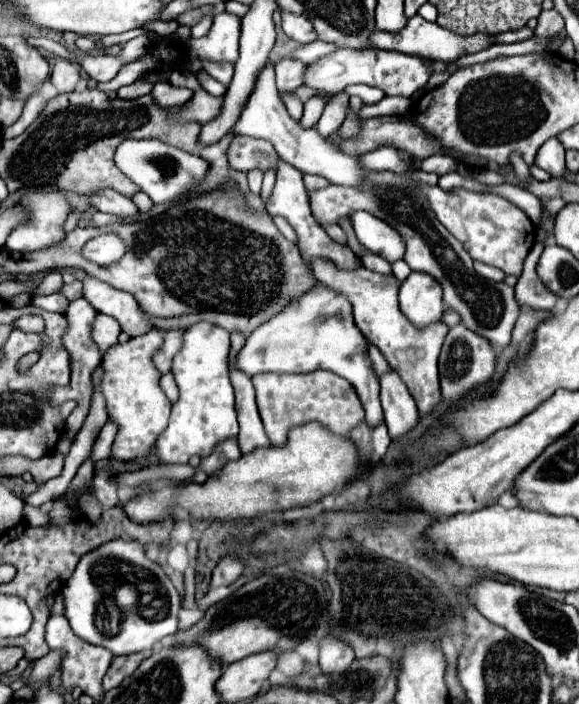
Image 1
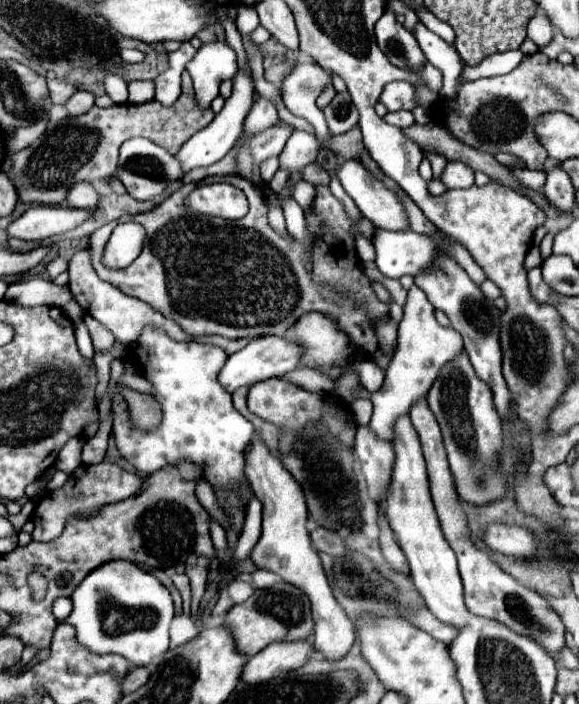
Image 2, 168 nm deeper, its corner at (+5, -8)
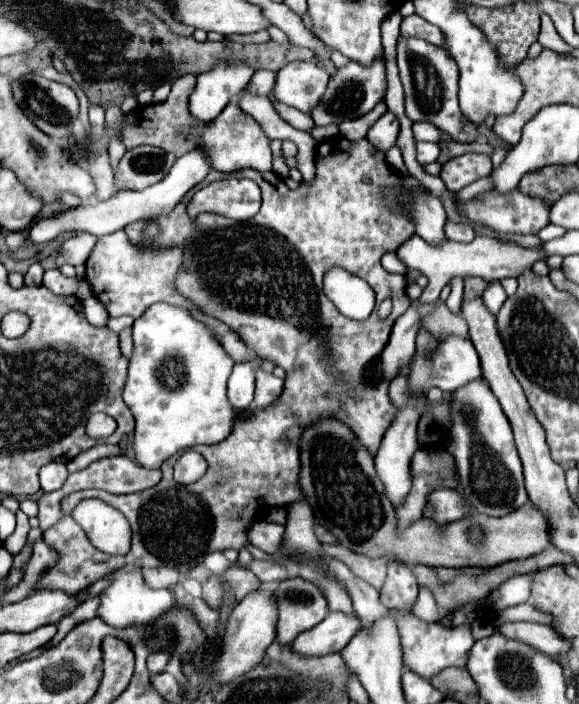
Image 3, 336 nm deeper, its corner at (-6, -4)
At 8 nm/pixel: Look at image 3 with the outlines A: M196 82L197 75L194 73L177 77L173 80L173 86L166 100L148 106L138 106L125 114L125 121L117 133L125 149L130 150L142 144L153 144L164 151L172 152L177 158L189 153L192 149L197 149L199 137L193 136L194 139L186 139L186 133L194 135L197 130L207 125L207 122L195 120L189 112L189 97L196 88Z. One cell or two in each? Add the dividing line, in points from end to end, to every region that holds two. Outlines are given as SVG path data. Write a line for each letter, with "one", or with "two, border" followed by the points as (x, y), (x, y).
A: one

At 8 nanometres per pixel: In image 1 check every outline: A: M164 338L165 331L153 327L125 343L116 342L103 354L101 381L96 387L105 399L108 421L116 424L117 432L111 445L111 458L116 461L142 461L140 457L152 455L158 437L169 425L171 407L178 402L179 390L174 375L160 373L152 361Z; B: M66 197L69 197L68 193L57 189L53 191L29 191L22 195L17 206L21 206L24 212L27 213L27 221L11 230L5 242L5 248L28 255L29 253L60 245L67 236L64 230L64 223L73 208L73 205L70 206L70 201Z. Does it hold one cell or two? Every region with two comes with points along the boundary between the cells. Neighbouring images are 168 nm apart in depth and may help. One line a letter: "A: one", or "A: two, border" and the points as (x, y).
A: two, border (163, 374), (159, 378), (159, 386), (173, 403)
B: one

